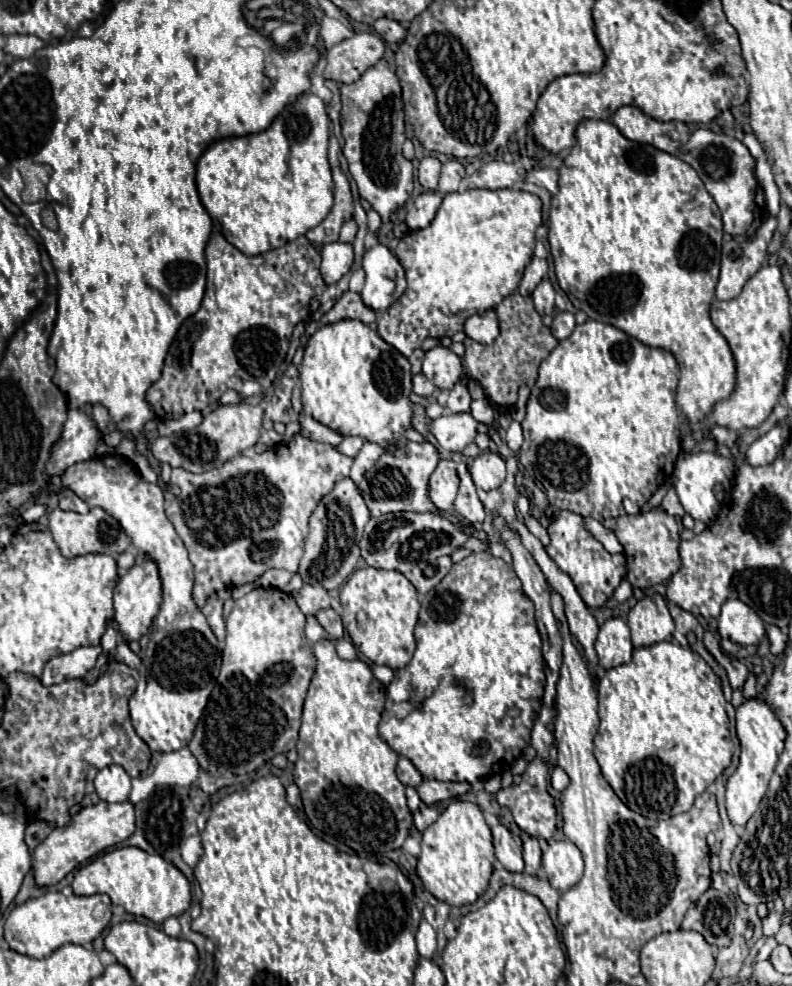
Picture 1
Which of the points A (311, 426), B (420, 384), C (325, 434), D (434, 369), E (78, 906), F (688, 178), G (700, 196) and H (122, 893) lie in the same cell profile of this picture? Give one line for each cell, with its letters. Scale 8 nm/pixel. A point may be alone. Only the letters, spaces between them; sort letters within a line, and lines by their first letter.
A C
B
D
E
F G
H

